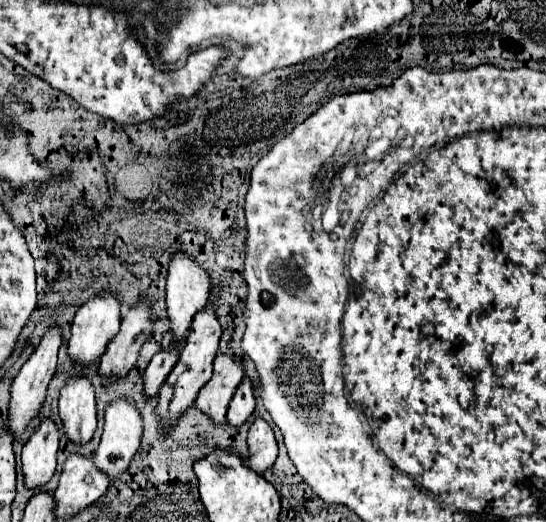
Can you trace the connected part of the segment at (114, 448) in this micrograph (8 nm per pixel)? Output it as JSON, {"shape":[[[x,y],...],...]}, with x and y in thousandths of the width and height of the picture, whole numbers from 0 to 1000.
{"shape":[[[216,761],[194,776],[194,784],[190,784],[190,830],[187,830],[183,856],[172,872],[172,883],[176,883],[176,891],[183,891],[183,898],[190,898],[190,906],[198,906],[201,918],[209,918],[216,906],[223,906],[238,891],[245,868],[256,856],[260,826],[264,826],[260,795],[256,795],[256,784],[249,780],[245,768]]]}

